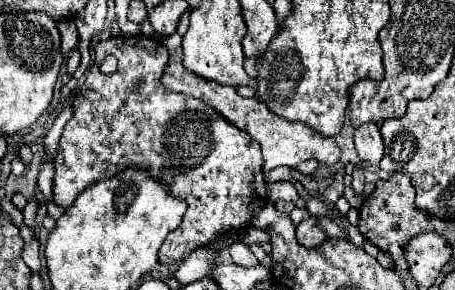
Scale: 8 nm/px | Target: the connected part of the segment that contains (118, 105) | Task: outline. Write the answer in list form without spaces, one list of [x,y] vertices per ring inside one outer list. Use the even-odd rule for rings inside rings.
[[[138,34],[100,40],[94,44],[94,54],[94,64],[90,66],[86,80],[76,92],[74,116],[64,126],[60,148],[54,156],[54,204],[60,208],[70,208],[76,196],[90,184],[116,176],[124,168],[138,166],[150,170],[160,182],[164,182],[172,196],[188,202],[188,210],[180,228],[176,228],[160,246],[162,264],[180,264],[192,250],[206,246],[230,230],[246,228],[250,218],[266,204],[266,180],[262,174],[262,152],[258,150],[258,142],[254,142],[248,134],[242,134],[242,130],[234,128],[234,124],[230,124],[206,102],[162,86],[160,78],[166,70],[170,54],[154,36]],[[108,54],[118,58],[118,70],[110,76],[104,76],[98,66]]]

